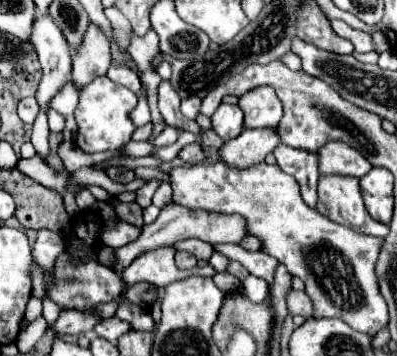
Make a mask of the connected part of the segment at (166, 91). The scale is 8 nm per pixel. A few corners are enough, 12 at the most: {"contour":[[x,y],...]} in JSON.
{"contour":[[169,82],[157,88],[159,110],[169,126],[199,134],[195,120],[179,112],[179,94]]}

